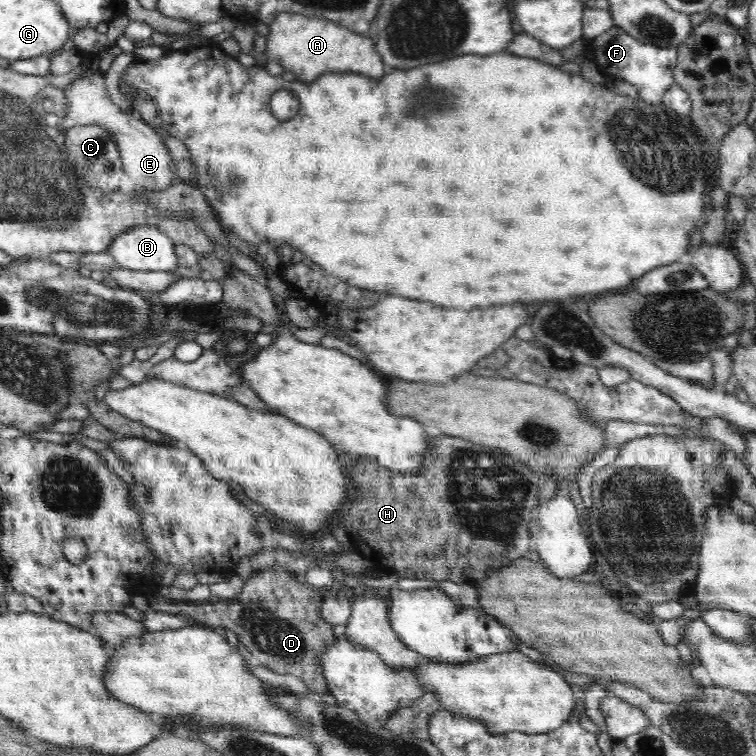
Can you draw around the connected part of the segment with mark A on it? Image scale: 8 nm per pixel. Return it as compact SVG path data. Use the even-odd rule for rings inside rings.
M284 13L269 28L266 55L278 60L284 70L293 72L296 78L300 78L300 82L310 84L329 73L364 74L368 78L382 78L388 70L372 38L365 33L350 32L344 23Z

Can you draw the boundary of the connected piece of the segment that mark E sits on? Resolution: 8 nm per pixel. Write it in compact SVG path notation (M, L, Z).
M92 76L85 80L74 80L67 88L62 88L66 102L59 125L65 130L76 125L104 125L110 129L112 137L116 140L116 147L120 153L124 172L134 180L134 184L144 185L144 188L164 190L172 187L176 182L174 178L174 160L162 138L156 131L141 118L123 114L118 105L105 94L106 86L103 76Z

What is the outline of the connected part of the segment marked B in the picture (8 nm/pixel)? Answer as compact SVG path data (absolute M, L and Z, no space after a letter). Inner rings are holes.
M156 225L128 228L108 249L118 266L130 270L173 271L179 264L174 241Z

